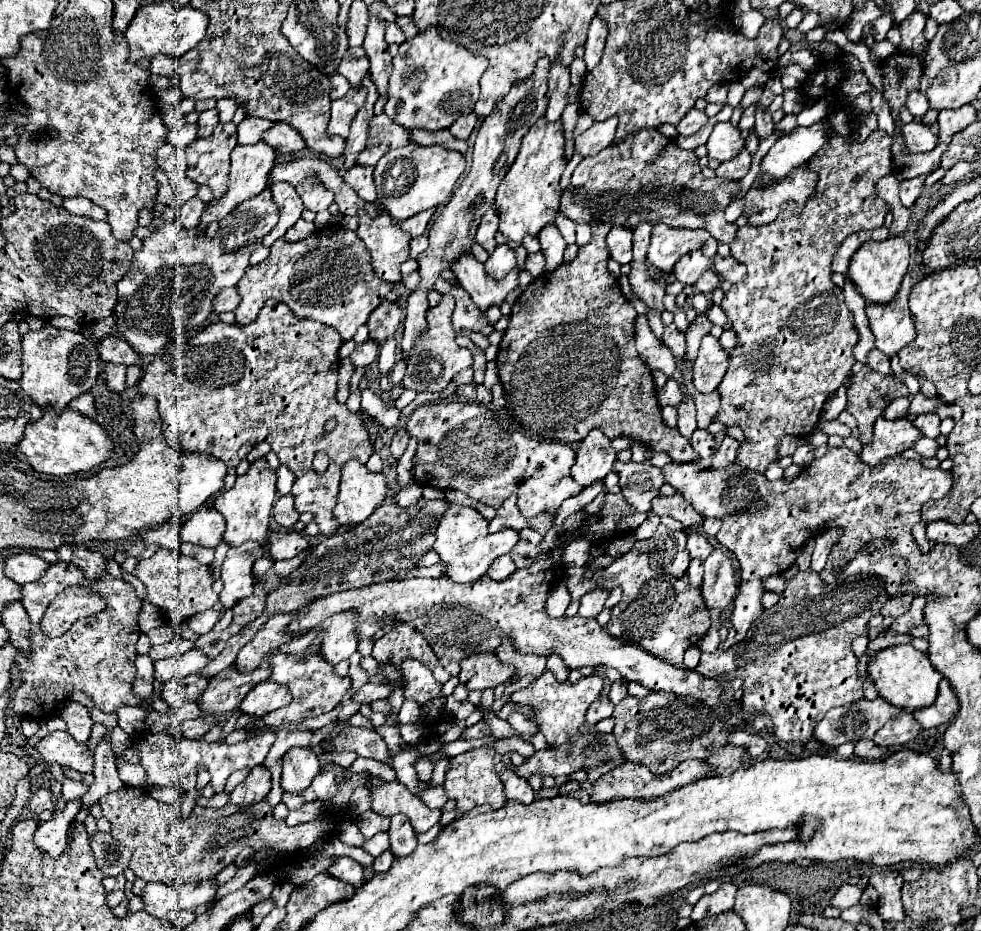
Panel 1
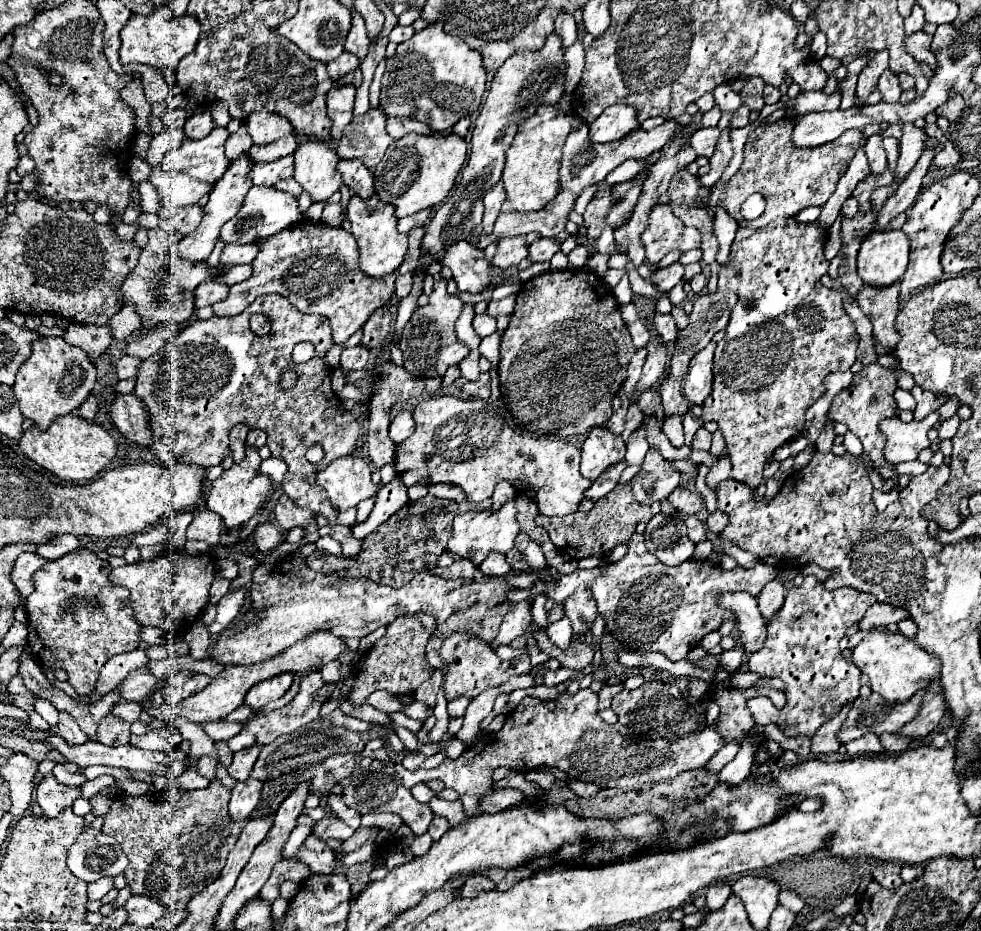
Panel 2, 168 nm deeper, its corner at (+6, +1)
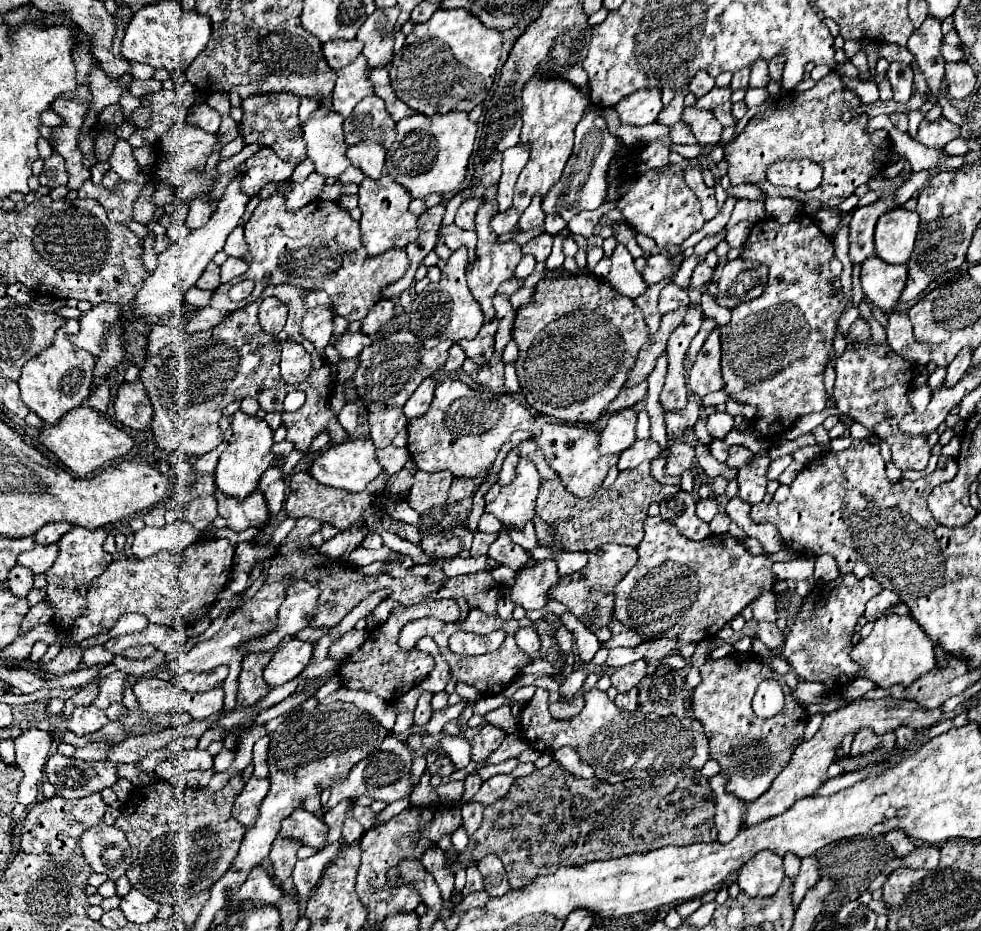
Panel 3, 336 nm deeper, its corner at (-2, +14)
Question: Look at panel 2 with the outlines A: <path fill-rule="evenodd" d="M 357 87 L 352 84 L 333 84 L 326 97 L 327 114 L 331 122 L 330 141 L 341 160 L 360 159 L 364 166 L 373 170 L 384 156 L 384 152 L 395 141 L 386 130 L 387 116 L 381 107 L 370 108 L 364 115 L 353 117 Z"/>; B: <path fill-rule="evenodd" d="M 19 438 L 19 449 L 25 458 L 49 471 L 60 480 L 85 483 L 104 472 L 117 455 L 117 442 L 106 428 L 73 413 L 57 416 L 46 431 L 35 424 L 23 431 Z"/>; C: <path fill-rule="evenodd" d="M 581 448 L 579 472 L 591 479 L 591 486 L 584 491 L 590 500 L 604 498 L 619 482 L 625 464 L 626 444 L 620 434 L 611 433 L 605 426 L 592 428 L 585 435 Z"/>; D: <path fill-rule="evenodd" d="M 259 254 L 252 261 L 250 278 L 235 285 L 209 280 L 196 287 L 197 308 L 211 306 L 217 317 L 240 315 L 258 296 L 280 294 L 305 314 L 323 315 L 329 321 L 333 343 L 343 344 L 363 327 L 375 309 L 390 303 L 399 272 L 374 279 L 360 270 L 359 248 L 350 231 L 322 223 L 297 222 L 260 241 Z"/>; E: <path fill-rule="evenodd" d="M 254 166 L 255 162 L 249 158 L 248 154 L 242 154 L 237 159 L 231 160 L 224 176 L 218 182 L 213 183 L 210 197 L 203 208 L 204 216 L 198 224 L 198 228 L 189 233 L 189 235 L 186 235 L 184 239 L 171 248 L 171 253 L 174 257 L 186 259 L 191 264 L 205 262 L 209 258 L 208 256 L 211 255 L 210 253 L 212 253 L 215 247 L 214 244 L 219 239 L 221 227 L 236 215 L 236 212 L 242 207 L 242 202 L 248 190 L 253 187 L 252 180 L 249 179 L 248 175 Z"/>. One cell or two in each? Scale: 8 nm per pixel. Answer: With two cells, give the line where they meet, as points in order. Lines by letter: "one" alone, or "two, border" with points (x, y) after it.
A: two, border (353, 117), (343, 128), (341, 137), (335, 144)
B: one
C: two, border (623, 461), (609, 465), (593, 482)
D: two, border (229, 286), (227, 296), (210, 305)
E: one

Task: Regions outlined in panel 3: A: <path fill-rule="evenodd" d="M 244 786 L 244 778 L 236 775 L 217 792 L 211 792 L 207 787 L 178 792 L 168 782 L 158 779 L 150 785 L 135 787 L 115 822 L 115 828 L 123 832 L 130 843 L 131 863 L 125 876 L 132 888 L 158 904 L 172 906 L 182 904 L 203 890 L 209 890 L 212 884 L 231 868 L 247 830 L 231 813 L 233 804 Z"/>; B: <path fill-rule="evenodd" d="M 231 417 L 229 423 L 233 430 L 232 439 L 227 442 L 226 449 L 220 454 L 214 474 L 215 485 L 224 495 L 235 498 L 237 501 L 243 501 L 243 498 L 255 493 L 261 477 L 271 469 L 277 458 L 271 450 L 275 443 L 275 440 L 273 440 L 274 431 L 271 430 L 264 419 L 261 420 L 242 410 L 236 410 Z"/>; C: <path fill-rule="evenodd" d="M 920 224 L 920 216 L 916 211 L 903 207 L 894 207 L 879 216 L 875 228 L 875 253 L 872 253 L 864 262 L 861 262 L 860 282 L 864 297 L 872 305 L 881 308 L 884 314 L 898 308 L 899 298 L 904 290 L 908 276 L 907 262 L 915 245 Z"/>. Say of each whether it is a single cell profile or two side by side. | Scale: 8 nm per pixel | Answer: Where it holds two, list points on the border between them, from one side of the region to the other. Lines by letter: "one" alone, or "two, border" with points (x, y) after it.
A: one
B: one
C: two, border (875, 253), (876, 256), (889, 264), (906, 264)

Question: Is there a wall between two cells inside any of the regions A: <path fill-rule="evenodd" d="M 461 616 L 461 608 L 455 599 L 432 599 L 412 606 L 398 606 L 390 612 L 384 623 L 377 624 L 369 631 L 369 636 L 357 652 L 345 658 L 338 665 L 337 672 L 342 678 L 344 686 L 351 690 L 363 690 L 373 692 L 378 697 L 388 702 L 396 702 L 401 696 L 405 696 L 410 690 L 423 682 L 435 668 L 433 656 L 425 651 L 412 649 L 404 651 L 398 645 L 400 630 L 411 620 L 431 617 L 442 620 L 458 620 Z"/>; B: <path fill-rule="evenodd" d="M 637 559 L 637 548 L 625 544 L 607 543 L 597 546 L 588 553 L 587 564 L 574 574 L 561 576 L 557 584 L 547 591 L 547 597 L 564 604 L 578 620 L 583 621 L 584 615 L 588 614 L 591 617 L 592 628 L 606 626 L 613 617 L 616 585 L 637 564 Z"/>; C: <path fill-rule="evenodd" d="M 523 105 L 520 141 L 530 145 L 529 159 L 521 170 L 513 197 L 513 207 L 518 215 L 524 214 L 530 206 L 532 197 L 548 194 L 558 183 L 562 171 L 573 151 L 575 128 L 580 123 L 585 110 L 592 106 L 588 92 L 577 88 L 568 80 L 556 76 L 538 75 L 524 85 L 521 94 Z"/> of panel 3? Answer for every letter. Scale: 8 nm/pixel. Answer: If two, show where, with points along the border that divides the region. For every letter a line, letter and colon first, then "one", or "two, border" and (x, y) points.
A: one
B: one
C: one

